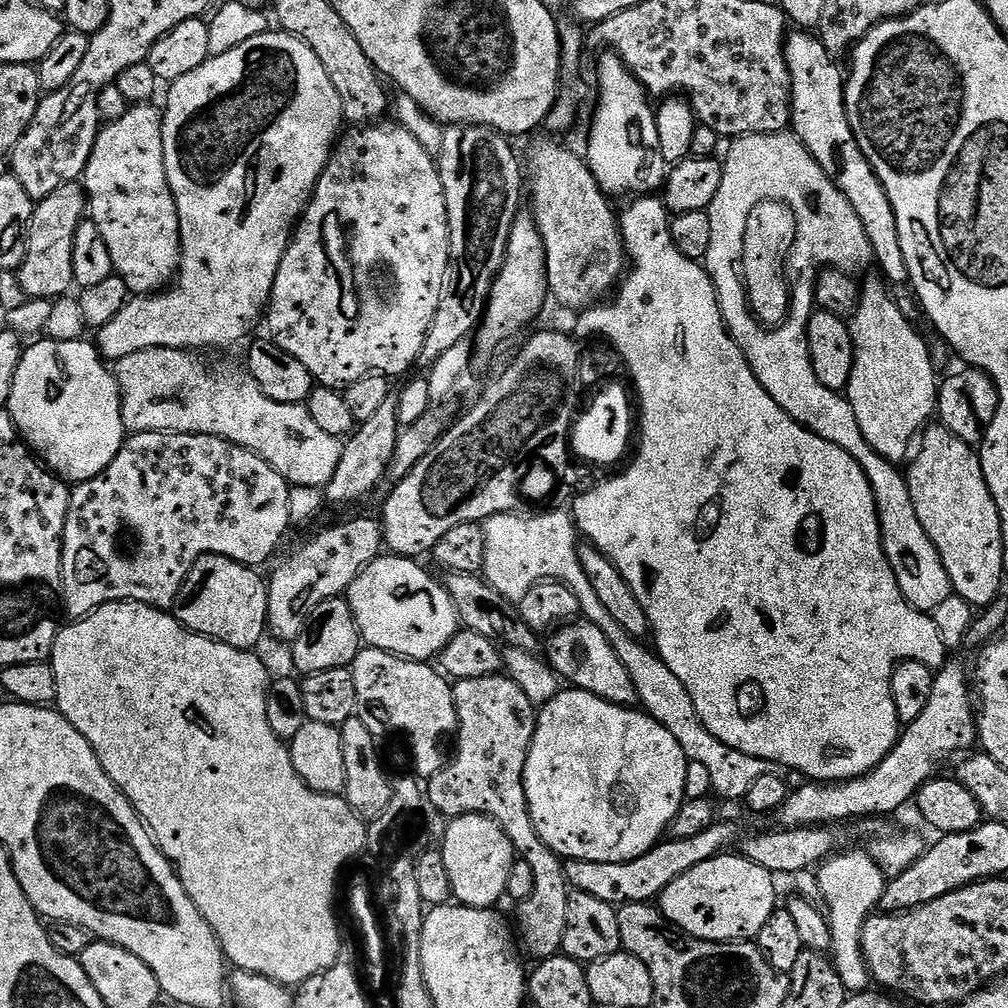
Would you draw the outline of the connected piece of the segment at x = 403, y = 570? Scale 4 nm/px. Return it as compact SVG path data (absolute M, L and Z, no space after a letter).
M381 554L354 578L348 587L346 599L356 619L361 641L369 648L405 656L407 660L435 661L461 627L456 606L445 585L440 580L436 581L420 562L407 556Z

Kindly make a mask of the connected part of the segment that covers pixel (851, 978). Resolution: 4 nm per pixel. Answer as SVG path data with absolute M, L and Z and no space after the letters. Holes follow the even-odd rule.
M867 851L848 852L845 856L836 854L827 862L821 863L820 896L824 899L826 919L832 935L830 959L842 978L842 986L850 994L869 991L870 977L862 950L862 930L868 917L877 911L884 893L886 877ZM828 907L828 908L827 908Z

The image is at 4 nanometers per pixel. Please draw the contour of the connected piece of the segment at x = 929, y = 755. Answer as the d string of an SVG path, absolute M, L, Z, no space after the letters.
M945 663L932 677L930 702L926 710L901 731L890 754L876 768L864 776L839 782L807 782L796 791L789 791L786 802L778 809L780 824L785 828L832 826L835 820L859 821L861 818L888 818L904 803L915 801L922 785L937 775L936 772L955 752L964 754L978 740L978 712L970 691L970 676L960 664Z

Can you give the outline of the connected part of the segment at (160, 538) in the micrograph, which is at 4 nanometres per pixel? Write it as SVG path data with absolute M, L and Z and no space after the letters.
M137 432L129 435L125 439L124 445L118 450L118 454L114 458L114 462L110 462L110 466L106 466L106 470L102 474L98 474L89 480L81 480L71 489L68 497L68 513L66 514L66 526L64 527L64 545L62 546L62 574L64 575L64 594L62 597L62 608L65 613L69 612L69 617L83 618L89 616L95 608L101 608L103 604L112 604L115 600L137 600L143 604L151 604L154 608L171 609L176 602L176 595L182 585L184 579L190 574L190 570L198 562L198 558L203 556L225 556L239 564L246 564L249 568L259 569L260 564L264 564L276 552L276 547L284 540L288 528L292 524L290 518L290 492L291 487L286 478L282 478L282 474L278 474L278 470L274 470L274 466L270 466L270 462L266 462L258 454L254 454L250 450L246 450L242 446L238 446L229 440L223 440L217 436L203 436L202 434L186 434L185 432Z

